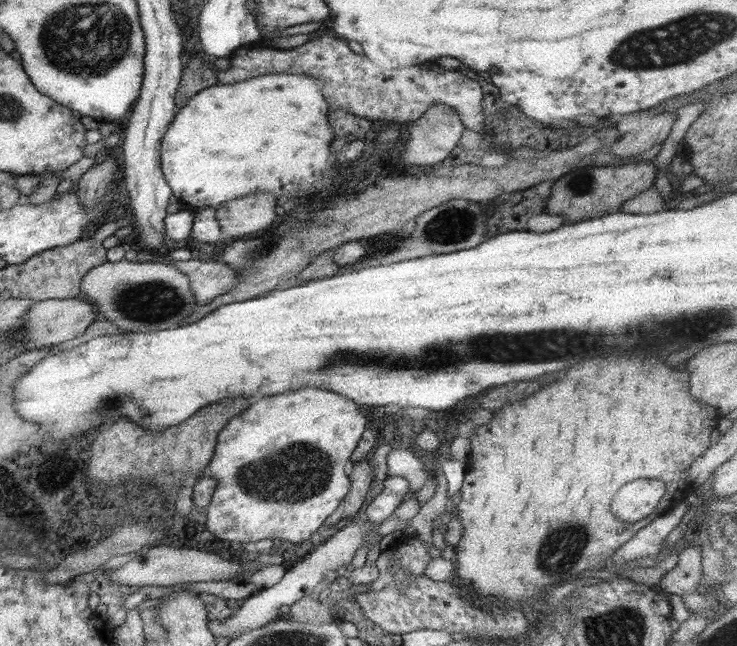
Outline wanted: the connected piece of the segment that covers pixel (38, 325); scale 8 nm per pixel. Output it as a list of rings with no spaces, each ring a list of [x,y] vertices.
[[[48,299],[30,306],[26,316],[24,316],[24,326],[22,326],[22,338],[18,342],[26,344],[28,348],[42,348],[42,346],[56,346],[65,340],[80,337],[92,322],[99,318],[95,306],[90,302],[79,299]]]

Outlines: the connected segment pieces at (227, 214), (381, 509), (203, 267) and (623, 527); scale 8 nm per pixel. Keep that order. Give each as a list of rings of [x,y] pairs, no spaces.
[[[254,191],[218,205],[216,220],[222,231],[230,236],[246,236],[276,223],[276,200],[270,192]]]
[[[388,476],[384,485],[367,509],[367,522],[372,525],[380,525],[390,518],[409,492],[409,482],[402,476]]]
[[[186,260],[172,262],[184,276],[190,278],[190,291],[199,306],[210,304],[212,299],[234,291],[238,276],[226,263],[214,260]]]
[[[598,356],[598,358],[592,358],[592,360],[584,360],[582,364],[578,364],[574,368],[568,368],[566,372],[560,372],[560,388],[558,388],[558,380],[556,380],[552,386],[546,386],[546,388],[538,390],[536,394],[528,396],[526,400],[518,400],[514,404],[506,404],[502,410],[493,412],[494,417],[488,421],[488,424],[476,427],[472,431],[472,435],[470,435],[472,448],[463,482],[463,497],[462,502],[456,508],[457,518],[464,528],[464,533],[455,548],[455,575],[472,586],[471,588],[474,588],[478,594],[483,594],[484,596],[496,596],[498,599],[505,597],[507,600],[518,603],[526,600],[545,600],[547,593],[551,589],[568,582],[564,578],[576,576],[582,570],[590,572],[592,569],[610,562],[618,548],[632,539],[642,527],[654,521],[654,518],[650,516],[650,520],[644,518],[634,523],[618,522],[612,516],[610,502],[614,498],[614,492],[620,486],[624,486],[624,484],[628,484],[628,482],[632,482],[636,478],[661,480],[664,482],[666,493],[660,500],[656,512],[658,512],[658,516],[664,516],[670,512],[670,508],[676,502],[680,502],[674,496],[676,490],[680,490],[678,485],[683,479],[687,480],[688,469],[692,467],[692,463],[696,463],[696,459],[702,457],[702,453],[710,446],[710,435],[717,428],[721,417],[720,411],[716,408],[694,399],[692,393],[690,393],[689,378],[690,373],[676,372],[672,366],[664,364],[662,358],[656,358],[656,356],[646,358],[646,360],[644,358],[626,358],[626,356],[604,356],[604,358]]]

